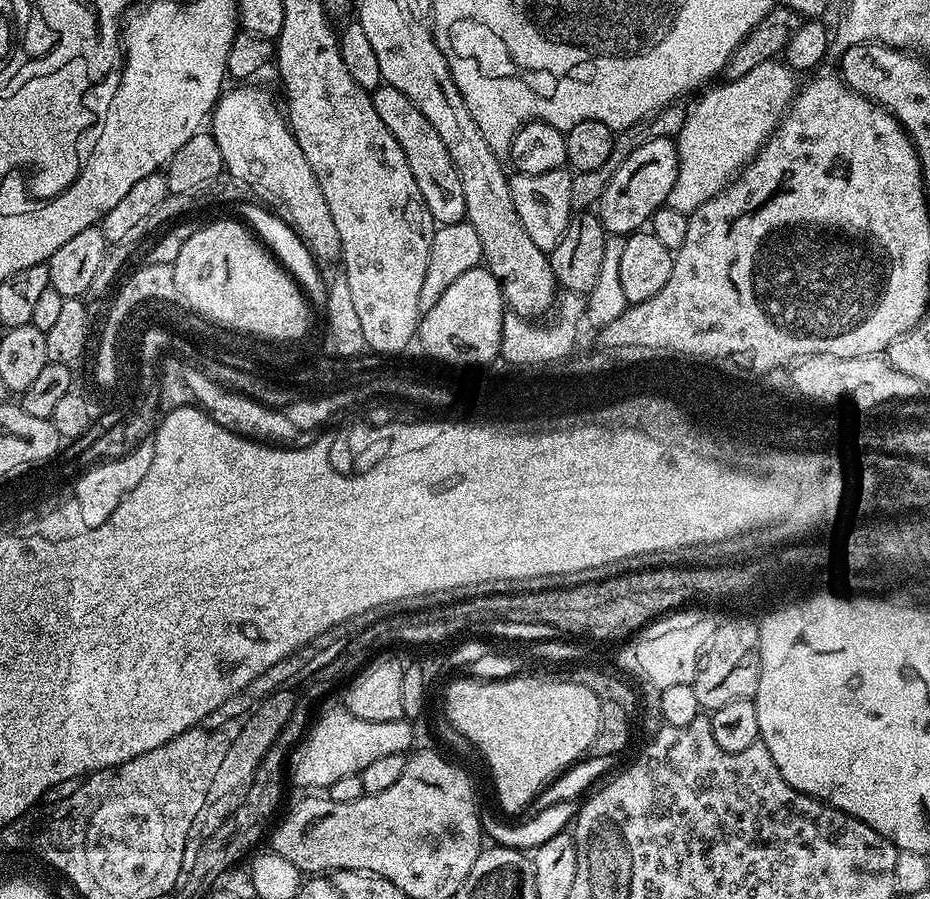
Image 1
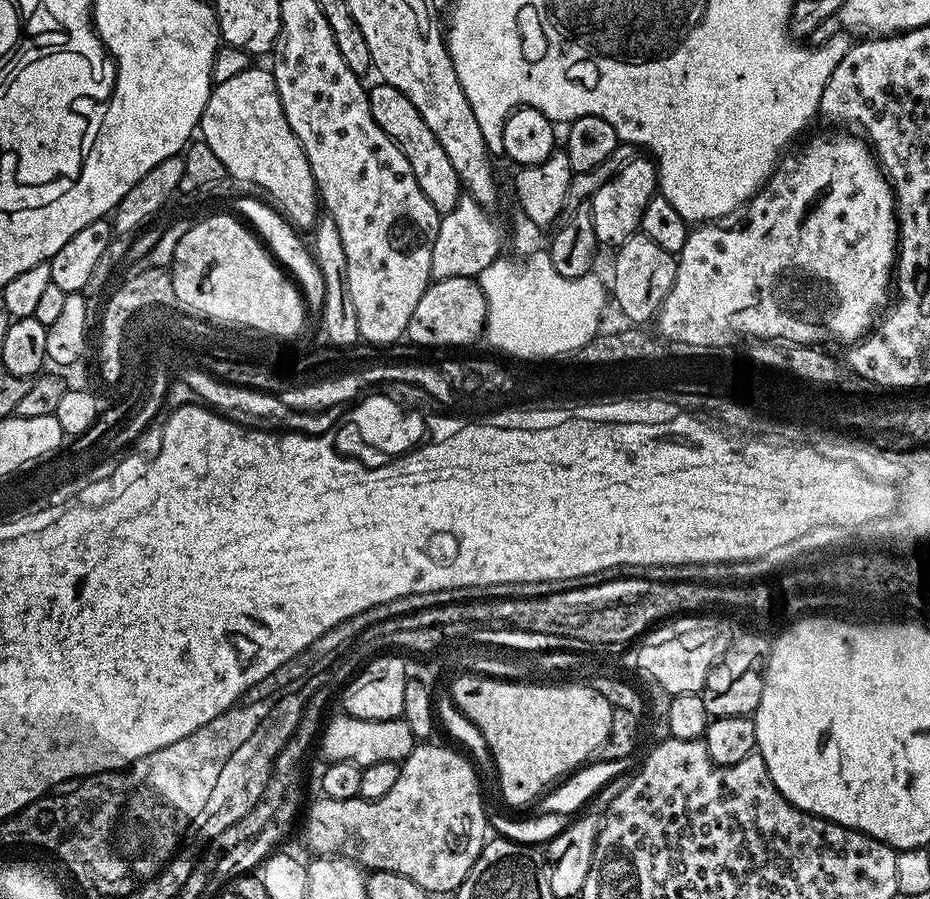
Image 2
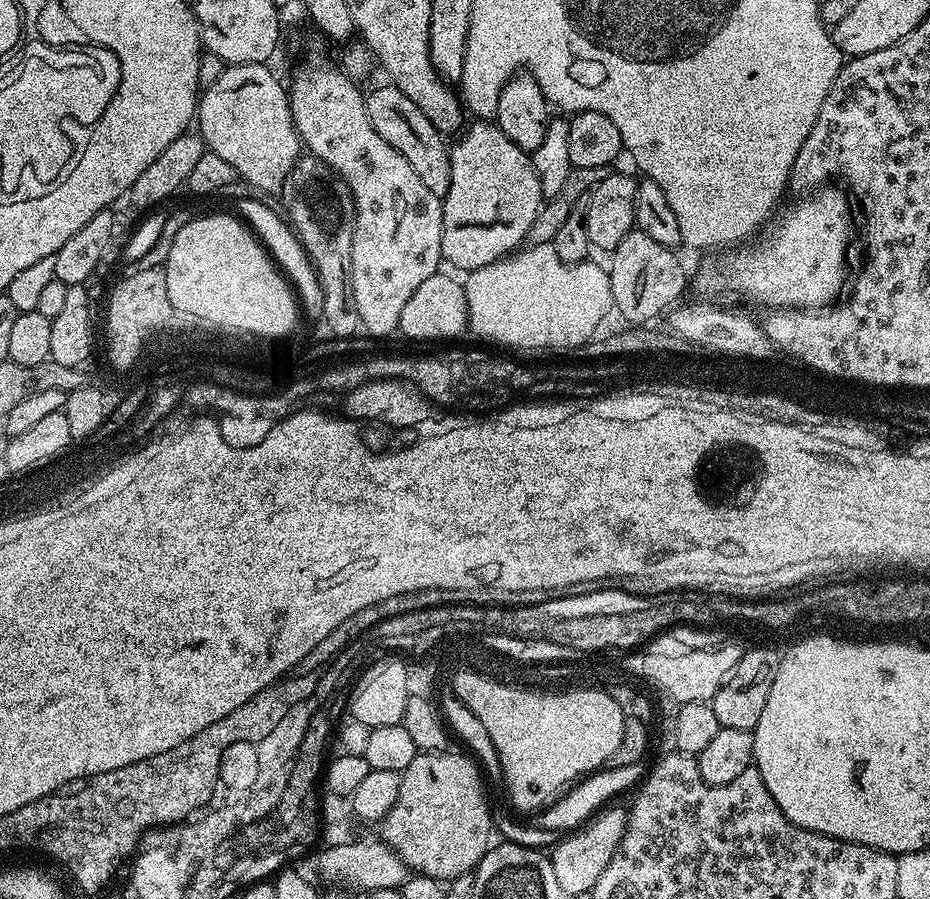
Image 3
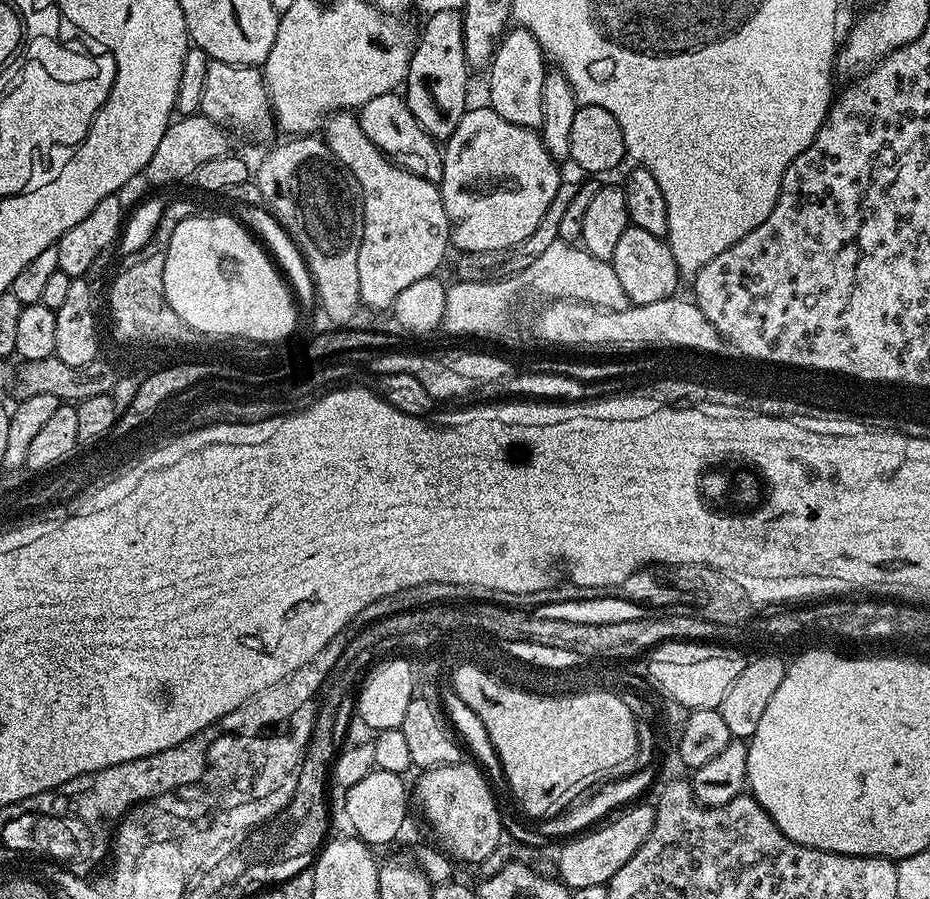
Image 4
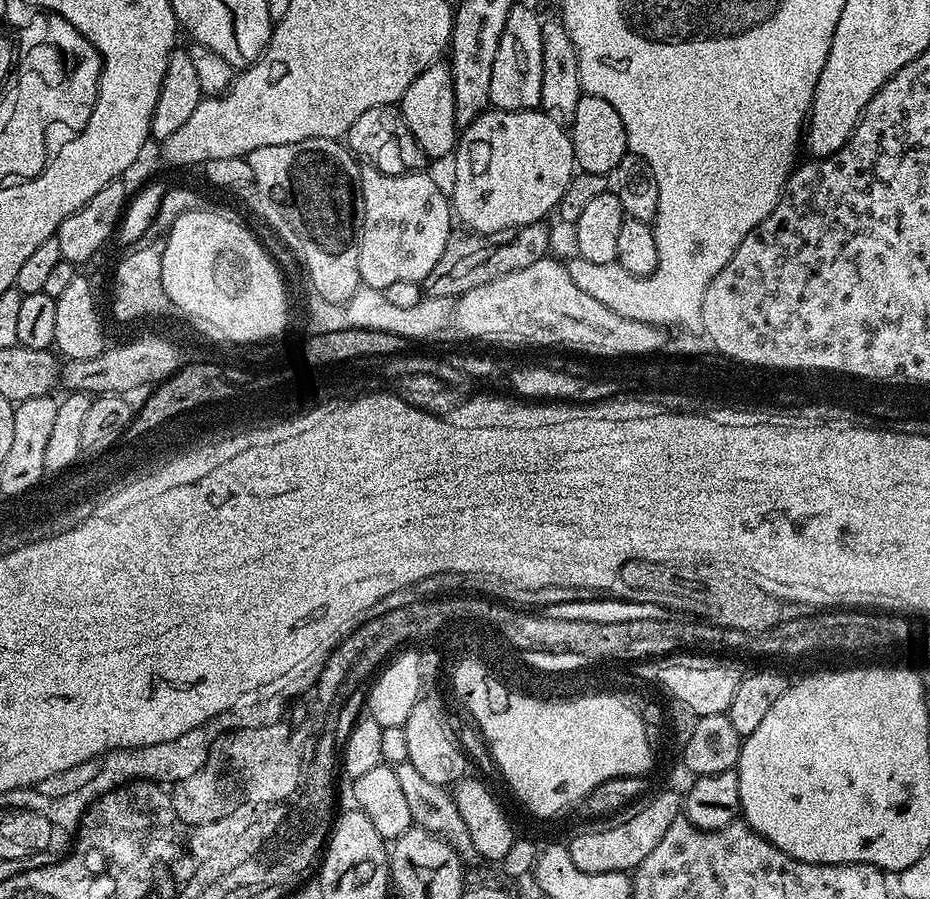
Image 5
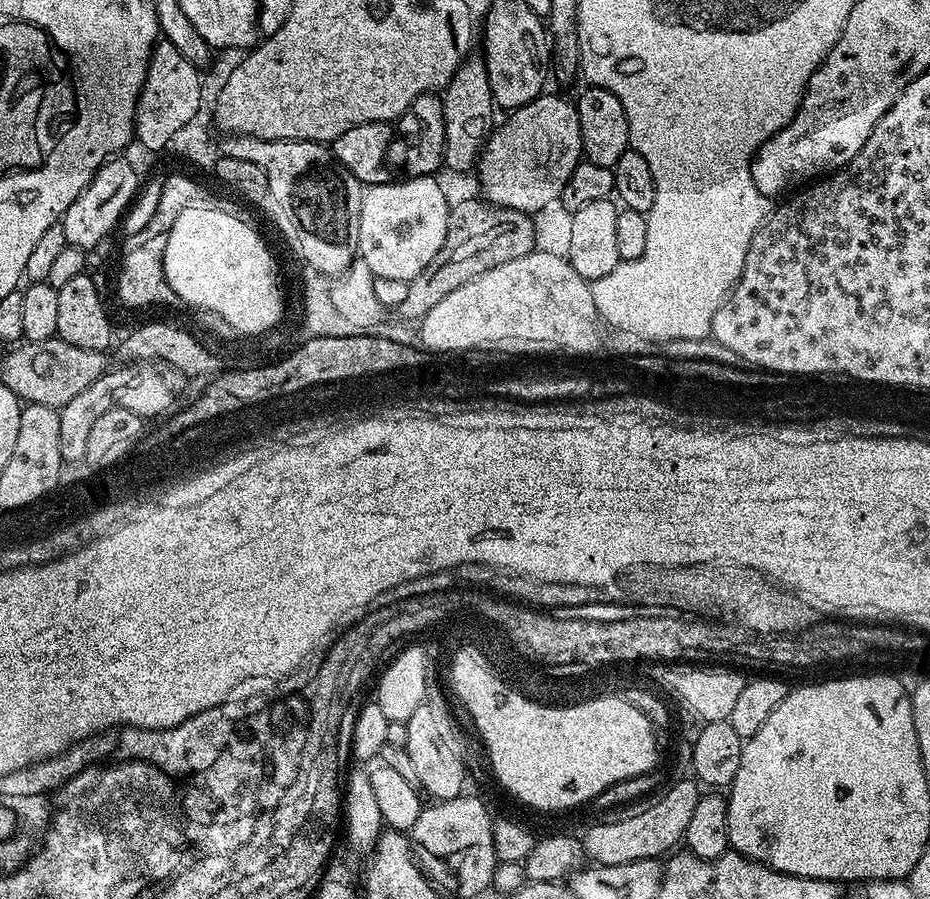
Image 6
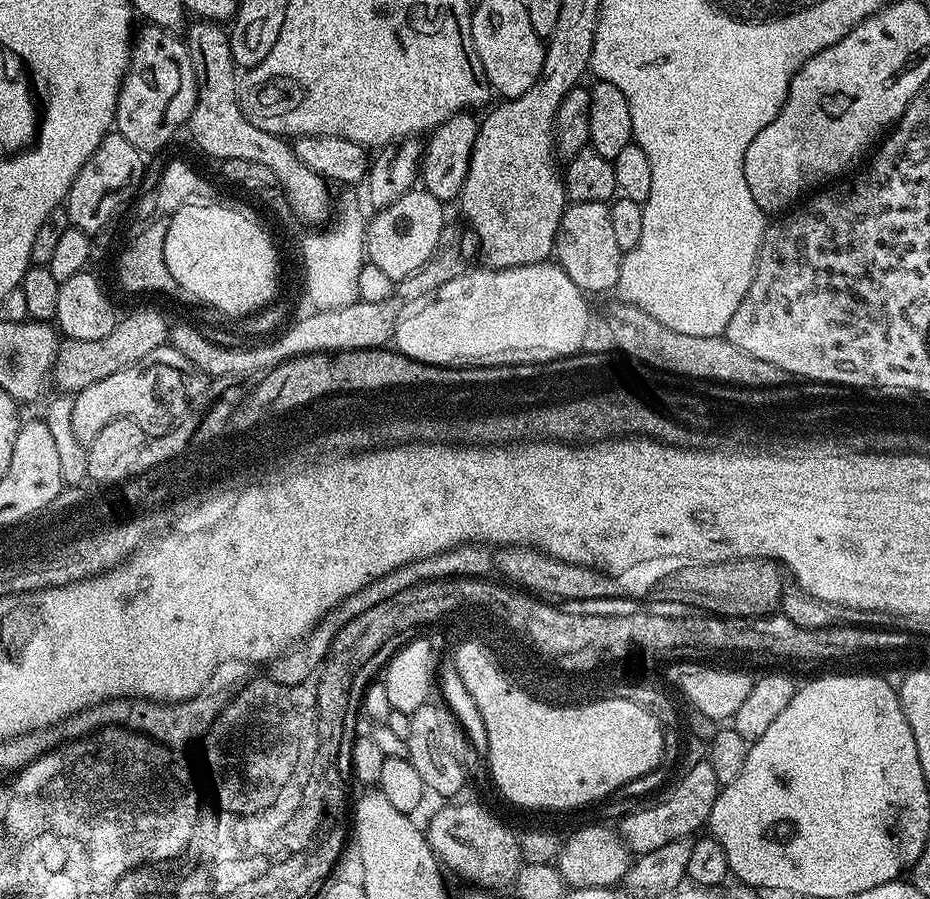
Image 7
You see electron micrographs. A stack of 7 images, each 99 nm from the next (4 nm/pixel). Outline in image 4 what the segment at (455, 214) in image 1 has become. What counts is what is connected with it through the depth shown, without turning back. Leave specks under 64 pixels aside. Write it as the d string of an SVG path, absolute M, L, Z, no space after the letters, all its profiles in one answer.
M399 91L378 94L378 98L370 98L358 110L358 119L366 138L378 146L393 164L405 168L410 174L418 174L418 178L426 178L426 182L439 185L442 178L444 154L441 145L433 136L426 134L422 126L418 126L418 118L410 114L410 106Z

